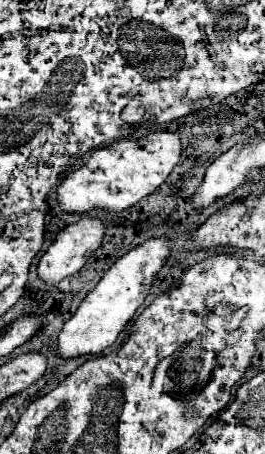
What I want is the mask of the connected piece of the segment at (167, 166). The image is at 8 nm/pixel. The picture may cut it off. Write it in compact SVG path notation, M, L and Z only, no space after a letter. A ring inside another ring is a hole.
M157 129L147 137L123 139L91 155L87 165L67 175L57 187L57 201L65 213L89 213L93 209L123 211L153 193L181 161L181 139L173 131Z

